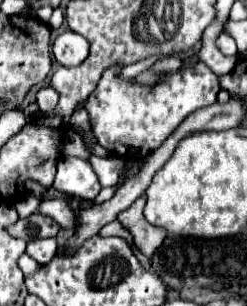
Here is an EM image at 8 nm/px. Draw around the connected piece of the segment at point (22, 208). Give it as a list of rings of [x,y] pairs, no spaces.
[[[26,195],[22,201],[16,203],[16,211],[20,217],[28,217],[32,213],[36,213],[40,207],[40,199],[36,195]]]

